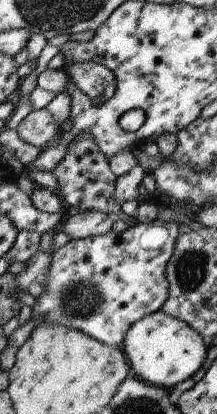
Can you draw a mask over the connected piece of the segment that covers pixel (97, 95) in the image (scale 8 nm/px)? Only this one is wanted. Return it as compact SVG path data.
M70 61L67 76L94 105L106 102L115 92L115 74L92 61Z

